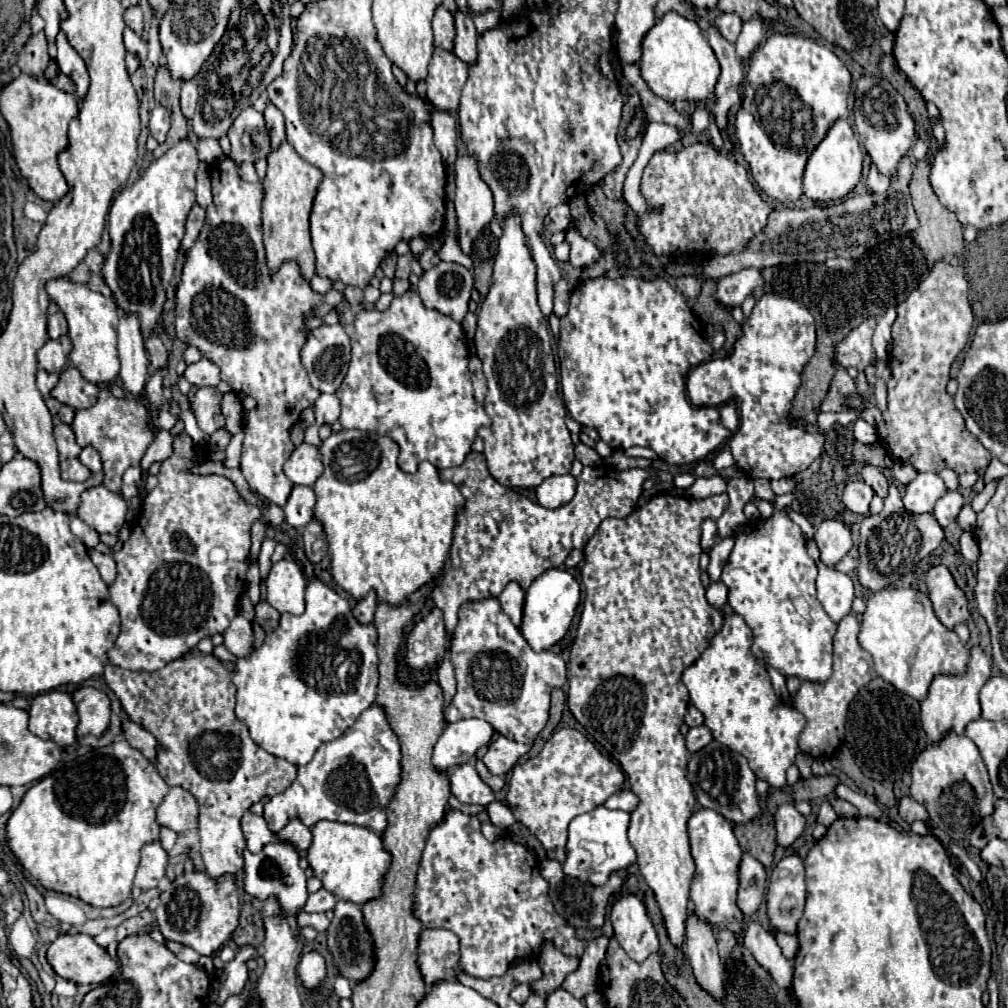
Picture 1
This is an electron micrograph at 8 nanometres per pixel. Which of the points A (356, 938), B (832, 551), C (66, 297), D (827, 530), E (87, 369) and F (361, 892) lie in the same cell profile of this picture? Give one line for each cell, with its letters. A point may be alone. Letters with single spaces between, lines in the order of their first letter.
A
B D
C E
F

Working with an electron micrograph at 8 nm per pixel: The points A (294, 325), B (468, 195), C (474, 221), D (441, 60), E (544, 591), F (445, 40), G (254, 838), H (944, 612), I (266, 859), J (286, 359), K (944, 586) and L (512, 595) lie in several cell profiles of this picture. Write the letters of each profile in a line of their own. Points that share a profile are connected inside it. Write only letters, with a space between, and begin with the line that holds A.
A J
B C
D
E
F
G
H K
I
L

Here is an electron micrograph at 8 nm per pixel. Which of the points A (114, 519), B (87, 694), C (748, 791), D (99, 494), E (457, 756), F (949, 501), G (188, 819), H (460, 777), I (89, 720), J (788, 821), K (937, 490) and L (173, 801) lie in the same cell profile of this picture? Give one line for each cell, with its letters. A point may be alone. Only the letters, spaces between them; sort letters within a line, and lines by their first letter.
A D
B I
C
E
F
G L
H
J
K

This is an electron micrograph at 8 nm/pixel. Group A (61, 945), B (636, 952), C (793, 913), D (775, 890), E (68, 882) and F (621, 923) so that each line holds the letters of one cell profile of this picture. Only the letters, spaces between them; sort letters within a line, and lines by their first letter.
A
B F
C D
E

